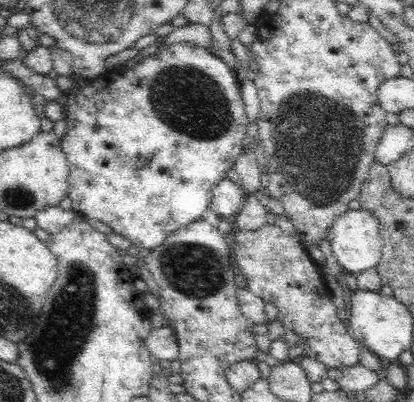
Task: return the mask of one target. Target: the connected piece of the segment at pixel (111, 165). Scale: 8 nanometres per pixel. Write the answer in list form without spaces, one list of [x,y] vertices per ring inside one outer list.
[[[179,42],[172,46],[159,46],[153,55],[142,59],[134,66],[116,67],[106,71],[103,75],[92,79],[79,95],[71,95],[65,105],[65,119],[68,128],[62,139],[62,150],[69,166],[68,196],[71,198],[73,211],[81,212],[87,216],[87,219],[100,221],[110,227],[114,233],[127,238],[131,244],[150,251],[164,244],[165,239],[168,239],[175,231],[209,217],[212,189],[219,183],[219,179],[226,177],[226,170],[244,151],[241,144],[247,138],[246,129],[250,124],[243,110],[245,104],[241,99],[241,88],[237,78],[233,70],[206,48],[197,44]]]

